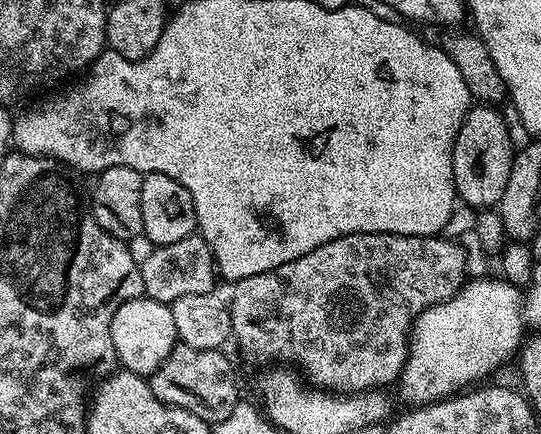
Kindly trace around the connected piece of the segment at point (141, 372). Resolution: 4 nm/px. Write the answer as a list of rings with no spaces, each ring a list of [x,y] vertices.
[[[146,295],[131,302],[123,302],[123,306],[115,310],[115,318],[111,318],[111,342],[124,371],[148,378],[179,343],[175,318],[171,318],[169,305]]]

